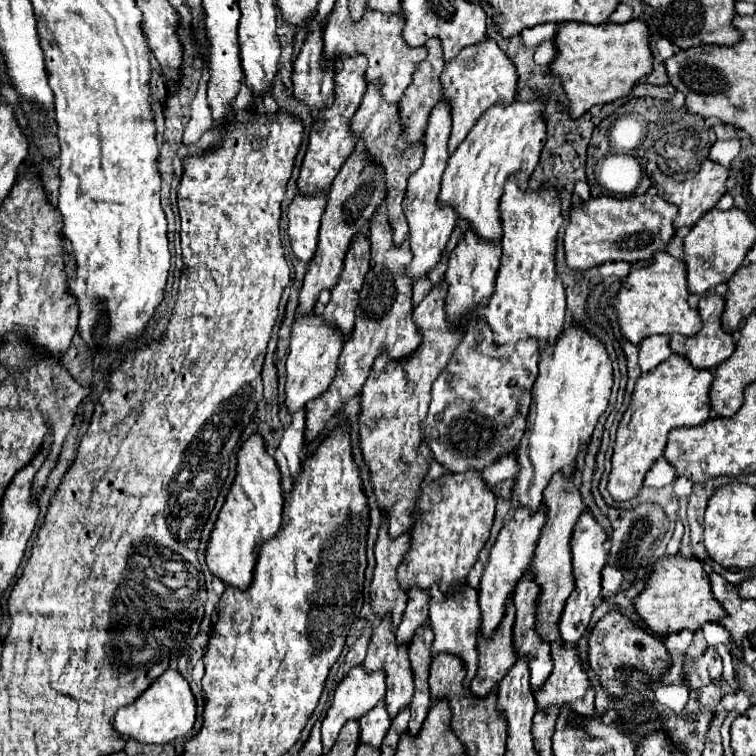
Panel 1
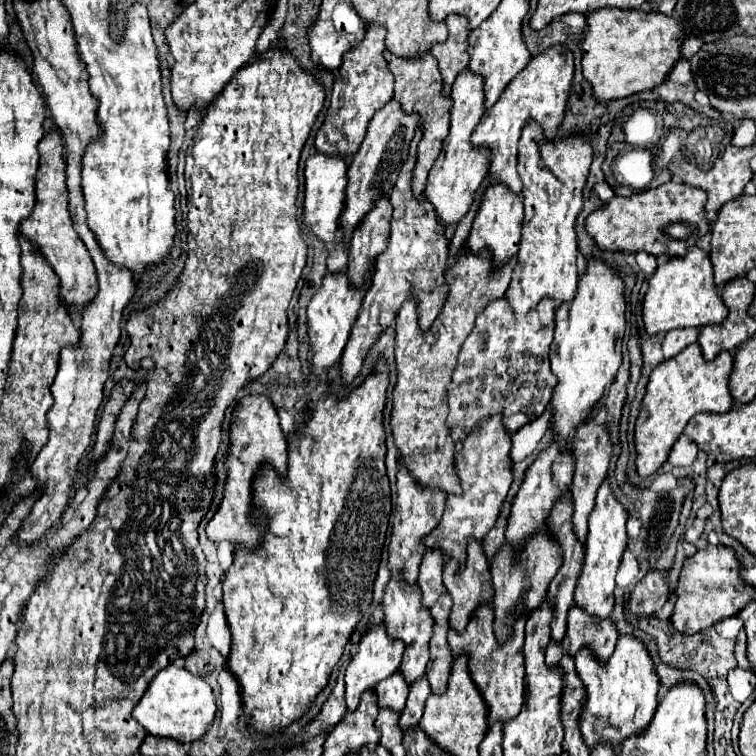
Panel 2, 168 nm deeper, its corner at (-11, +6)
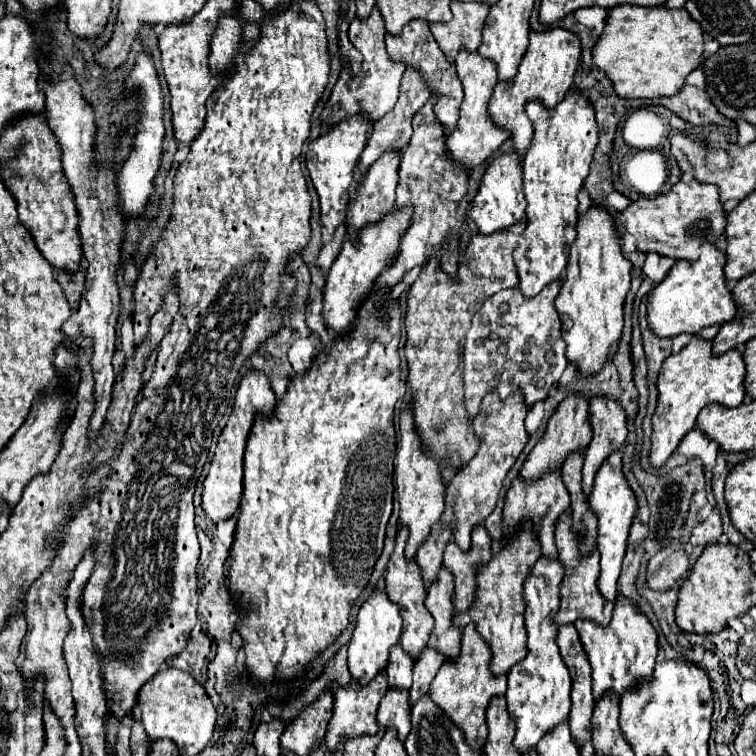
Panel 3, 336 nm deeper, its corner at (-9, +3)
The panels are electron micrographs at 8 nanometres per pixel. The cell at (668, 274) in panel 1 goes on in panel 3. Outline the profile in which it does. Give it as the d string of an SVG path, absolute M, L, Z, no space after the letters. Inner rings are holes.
M713 243L701 247L701 257L697 261L677 261L667 277L651 291L647 303L647 321L657 337L675 337L677 333L699 333L709 325L723 325L731 321L737 313L735 301L727 287L723 273L725 253L721 253Z

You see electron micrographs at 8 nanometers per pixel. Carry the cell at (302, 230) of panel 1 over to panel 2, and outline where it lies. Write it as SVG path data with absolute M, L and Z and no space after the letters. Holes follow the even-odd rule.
M313 150L311 158L307 160L305 168L305 200L303 200L303 224L309 224L309 230L323 240L325 244L331 244L337 234L337 220L343 210L345 200L345 186L347 186L347 164L341 156L327 156Z

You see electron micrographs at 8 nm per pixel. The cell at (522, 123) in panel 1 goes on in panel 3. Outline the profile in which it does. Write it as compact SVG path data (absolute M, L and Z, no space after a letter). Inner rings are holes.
M549 29L549 31L531 31L529 33L529 47L523 55L519 71L509 81L499 81L495 85L493 97L489 101L489 113L495 125L509 129L511 139L515 141L515 151L523 157L529 149L529 141L533 137L533 125L529 115L525 113L525 103L531 99L541 101L545 107L553 109L571 89L575 71L581 59L581 41L579 35L567 29Z

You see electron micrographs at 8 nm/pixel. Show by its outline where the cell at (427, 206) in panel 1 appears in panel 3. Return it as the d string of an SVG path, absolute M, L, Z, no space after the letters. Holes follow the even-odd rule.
M467 49L459 51L459 55L455 57L455 65L457 65L459 77L463 81L465 99L461 103L459 123L453 129L453 133L447 137L447 151L451 157L461 161L461 165L465 169L473 171L479 163L489 159L505 139L509 139L509 133L505 133L505 129L497 129L497 125L493 125L493 121L489 121L487 105L489 105L493 87L497 85L497 65L493 65L493 61L481 57L477 51L469 53Z

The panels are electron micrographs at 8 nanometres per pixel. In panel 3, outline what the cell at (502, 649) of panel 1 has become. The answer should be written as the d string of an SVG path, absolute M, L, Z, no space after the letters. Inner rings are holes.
M555 469L553 473L545 473L545 477L539 477L537 481L525 481L521 475L517 475L505 495L505 507L503 507L503 531L505 535L513 533L521 521L531 519L533 521L533 531L537 529L539 543L543 549L543 555L547 557L557 557L557 547L555 547L555 523L559 515L569 509L569 491L565 489L565 483L561 481L561 469Z

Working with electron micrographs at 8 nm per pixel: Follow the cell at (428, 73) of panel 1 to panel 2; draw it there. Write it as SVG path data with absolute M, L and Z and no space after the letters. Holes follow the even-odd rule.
M449 16L445 18L445 24L449 28L449 38L443 44L435 44L429 52L439 62L439 72L443 78L443 96L451 92L451 84L463 72L469 64L467 56L467 18L461 16Z

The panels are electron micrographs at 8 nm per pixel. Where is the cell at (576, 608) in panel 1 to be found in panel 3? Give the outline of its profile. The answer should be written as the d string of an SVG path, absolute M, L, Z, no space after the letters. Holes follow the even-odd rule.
M623 447L609 455L607 461L603 461L601 469L595 475L595 485L589 497L591 509L597 513L599 519L599 553L601 553L601 575L599 575L599 591L605 599L615 601L617 597L617 579L621 573L621 561L627 551L627 539L629 539L629 529L637 511L637 497L633 489L629 487L625 475L623 475Z

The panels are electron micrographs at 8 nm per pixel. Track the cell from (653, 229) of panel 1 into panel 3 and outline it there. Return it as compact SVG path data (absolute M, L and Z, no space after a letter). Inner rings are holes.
M681 179L667 193L653 199L641 197L633 201L621 215L627 233L637 239L639 251L657 251L659 255L687 261L695 261L701 255L701 245L705 241L715 243L725 233L727 225L717 185L699 183L697 179Z

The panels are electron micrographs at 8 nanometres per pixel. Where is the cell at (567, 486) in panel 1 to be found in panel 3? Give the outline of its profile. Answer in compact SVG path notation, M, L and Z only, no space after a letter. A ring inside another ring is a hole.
M595 395L591 399L591 427L593 439L585 453L583 463L583 491L589 495L593 489L595 473L601 463L627 439L627 413L617 399Z

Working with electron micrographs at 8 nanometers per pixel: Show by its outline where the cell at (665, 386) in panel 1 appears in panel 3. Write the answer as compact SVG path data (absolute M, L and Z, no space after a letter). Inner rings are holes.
M693 337L691 343L681 349L681 353L673 353L665 359L657 389L659 401L653 415L653 445L651 445L651 465L661 467L671 457L671 453L679 447L681 439L695 427L697 413L707 403L721 403L725 407L737 407L743 403L745 397L745 361L743 355L733 349L723 355L711 353L711 341L703 337Z

